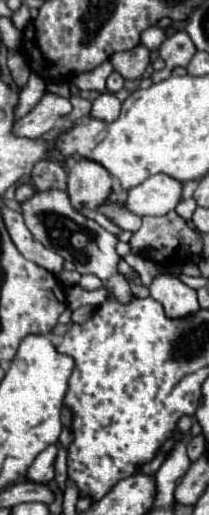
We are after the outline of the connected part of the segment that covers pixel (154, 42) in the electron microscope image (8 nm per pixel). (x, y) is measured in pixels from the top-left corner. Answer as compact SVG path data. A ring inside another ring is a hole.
M152 26L152 28L148 28L148 30L144 30L142 32L142 44L146 46L146 48L150 48L150 50L158 50L160 48L160 44L166 40L166 30L168 28L160 28L160 26Z

